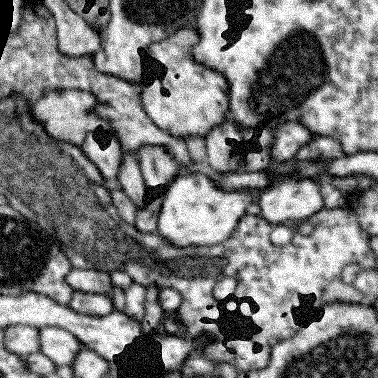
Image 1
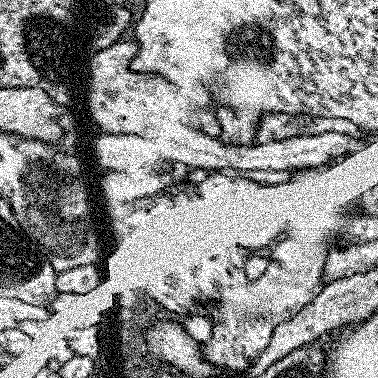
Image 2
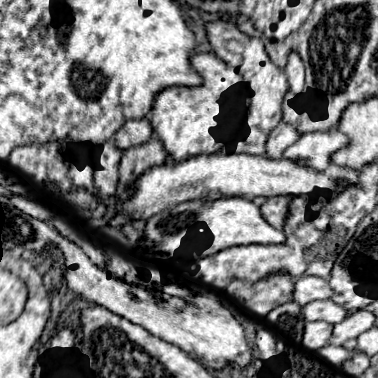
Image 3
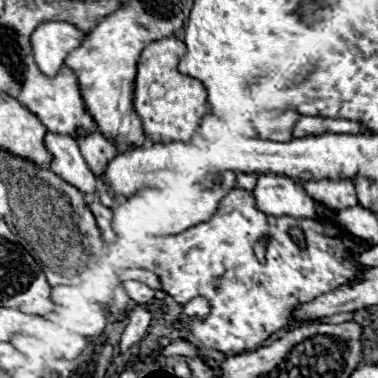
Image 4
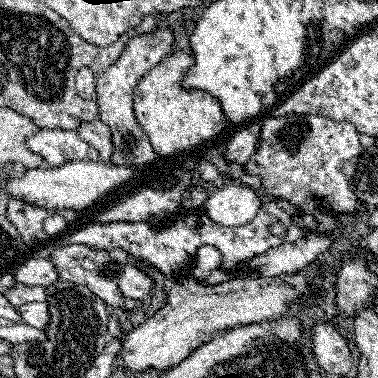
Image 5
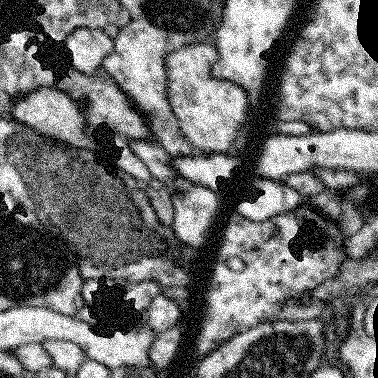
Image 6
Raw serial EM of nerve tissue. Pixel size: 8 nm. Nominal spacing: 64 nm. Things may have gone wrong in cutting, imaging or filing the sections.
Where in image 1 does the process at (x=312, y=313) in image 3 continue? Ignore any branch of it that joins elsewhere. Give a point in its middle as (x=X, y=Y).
(x=88, y=305)

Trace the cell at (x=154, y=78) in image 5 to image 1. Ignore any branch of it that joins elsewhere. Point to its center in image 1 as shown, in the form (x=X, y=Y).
(x=181, y=99)

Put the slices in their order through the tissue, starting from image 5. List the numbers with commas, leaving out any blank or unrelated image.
5, 3, 2, 4, 6, 1

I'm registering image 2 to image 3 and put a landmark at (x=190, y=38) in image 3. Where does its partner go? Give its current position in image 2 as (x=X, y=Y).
(x=135, y=31)

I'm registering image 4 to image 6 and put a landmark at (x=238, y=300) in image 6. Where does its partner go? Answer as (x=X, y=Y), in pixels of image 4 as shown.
(x=271, y=301)

